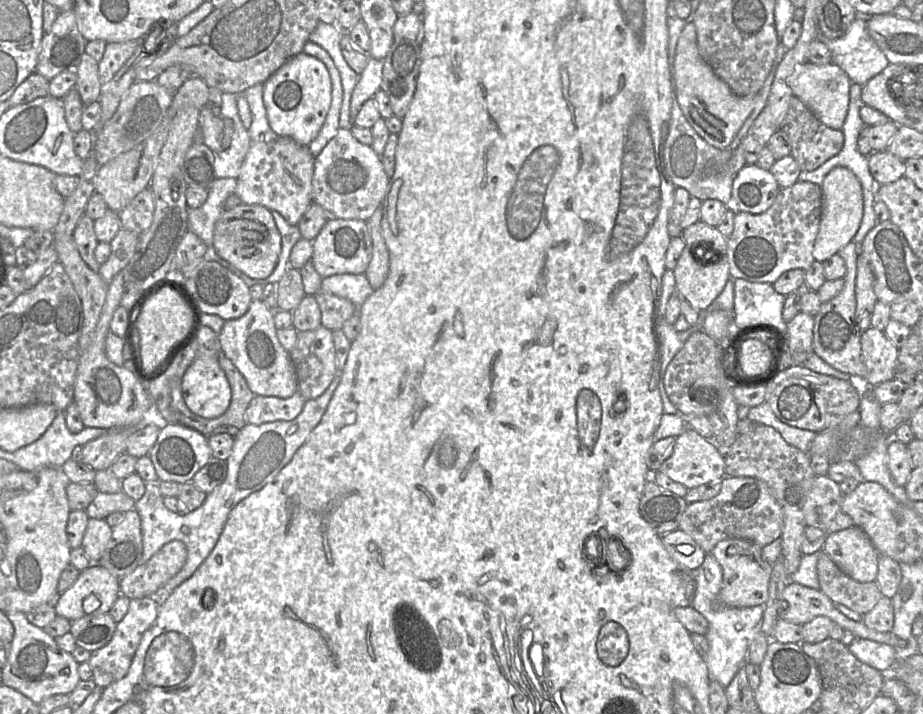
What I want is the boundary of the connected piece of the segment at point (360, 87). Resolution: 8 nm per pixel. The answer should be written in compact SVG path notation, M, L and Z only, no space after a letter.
M370 58L354 88L351 98L350 120L354 126L355 119L362 105L381 89L383 60Z

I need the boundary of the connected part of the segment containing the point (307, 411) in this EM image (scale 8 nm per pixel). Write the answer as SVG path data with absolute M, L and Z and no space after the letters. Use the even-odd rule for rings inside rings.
M337 374L321 396L306 400L301 413L293 420L277 420L261 425L247 423L239 429L234 436L231 454L226 459L228 470L225 480L207 494L205 501L197 509L187 514L175 513L164 505L164 497L159 490L160 480L145 483L145 493L135 501L134 508L141 519L143 543L141 563L148 561L164 544L173 540L182 541L187 548L187 558L180 571L156 593L147 597L154 597L160 604L196 571L216 545L230 511L241 500L272 482L306 442L313 429L321 421L339 383L340 374Z

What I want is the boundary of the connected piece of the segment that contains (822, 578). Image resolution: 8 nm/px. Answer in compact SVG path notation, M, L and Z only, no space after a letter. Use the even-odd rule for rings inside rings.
M820 550L818 557L817 577L819 590L833 603L842 604L861 615L872 610L883 596L875 581L854 580L845 574L824 550Z

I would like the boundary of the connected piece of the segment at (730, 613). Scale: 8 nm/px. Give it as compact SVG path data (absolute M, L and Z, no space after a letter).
M706 554L702 565L694 572L695 594L691 606L708 621L709 629L705 637L709 649L705 661L711 681L720 683L726 688L741 667L747 662L748 648L754 635L760 630L764 606L735 608L721 604L718 595L722 586L722 569L712 554Z

